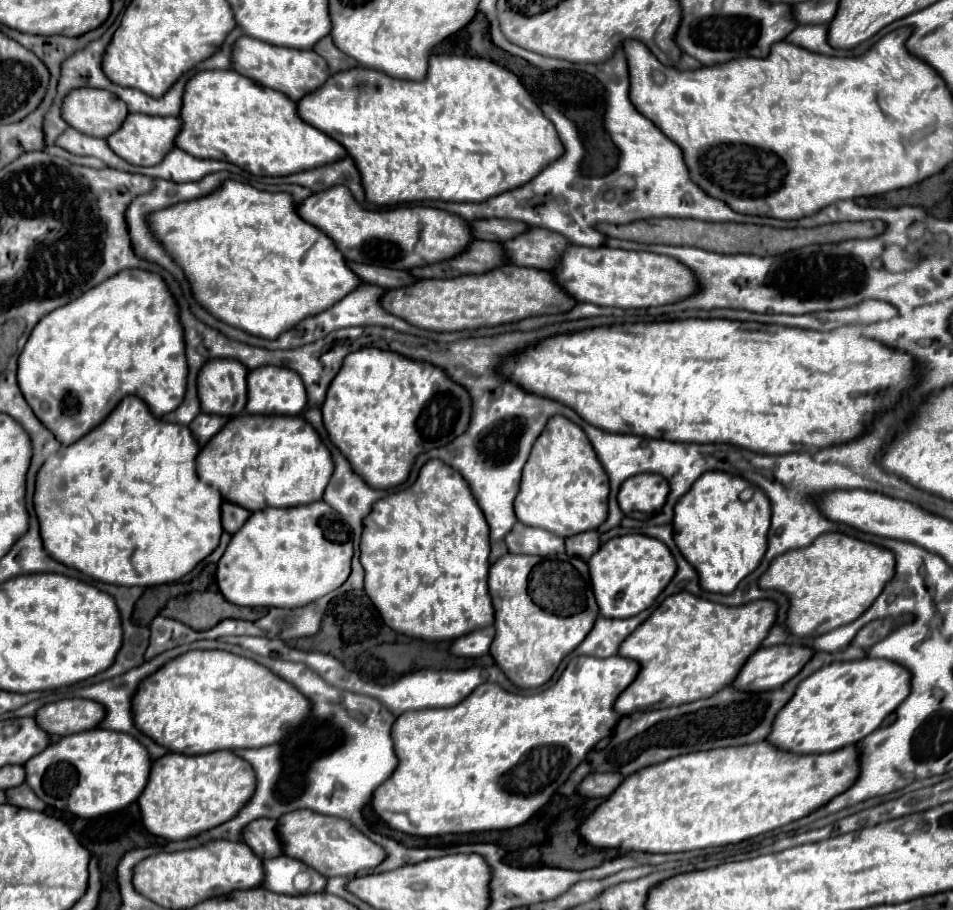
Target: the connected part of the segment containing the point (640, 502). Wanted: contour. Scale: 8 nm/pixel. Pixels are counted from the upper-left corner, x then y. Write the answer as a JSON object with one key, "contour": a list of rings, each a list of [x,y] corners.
{"contour":[[[638,474],[628,480],[618,490],[618,506],[626,516],[658,512],[668,496],[668,482],[656,474]]]}

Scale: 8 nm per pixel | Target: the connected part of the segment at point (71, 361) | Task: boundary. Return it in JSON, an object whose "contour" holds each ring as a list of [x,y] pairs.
{"contour":[[[122,270],[120,274],[108,278],[106,282],[98,284],[96,288],[84,292],[84,296],[80,296],[80,300],[72,300],[72,304],[66,304],[64,308],[58,308],[56,312],[50,312],[48,316],[44,316],[44,320],[40,320],[40,324],[36,324],[36,328],[32,330],[32,336],[28,338],[20,358],[18,358],[18,386],[22,396],[26,398],[26,402],[30,404],[30,408],[34,410],[36,418],[56,436],[56,440],[62,446],[74,444],[76,440],[80,440],[84,434],[88,434],[94,426],[98,426],[98,422],[102,422],[112,408],[120,402],[122,396],[138,396],[140,400],[146,402],[146,406],[150,408],[150,412],[158,418],[162,418],[164,414],[172,412],[178,408],[180,400],[184,398],[184,384],[186,384],[186,360],[184,360],[184,334],[180,332],[180,322],[176,316],[176,302],[172,300],[164,280],[158,274],[146,272],[146,270]]]}

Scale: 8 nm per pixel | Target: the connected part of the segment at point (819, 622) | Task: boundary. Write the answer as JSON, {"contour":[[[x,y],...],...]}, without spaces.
{"contour":[[[830,532],[830,534],[818,536],[814,544],[808,548],[792,550],[772,560],[770,568],[760,576],[760,588],[762,590],[774,588],[788,596],[790,608],[788,608],[788,618],[784,622],[784,628],[788,634],[796,638],[816,638],[848,622],[854,622],[876,600],[876,596],[882,592],[882,588],[892,576],[894,576],[894,554],[890,550],[838,534],[838,532]]]}

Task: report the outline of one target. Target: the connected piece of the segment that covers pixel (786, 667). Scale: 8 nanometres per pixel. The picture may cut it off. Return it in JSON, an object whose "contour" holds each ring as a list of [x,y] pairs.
{"contour":[[[780,644],[770,648],[758,648],[746,660],[730,686],[740,688],[740,692],[764,692],[780,688],[804,668],[812,654],[814,650],[806,646]]]}

